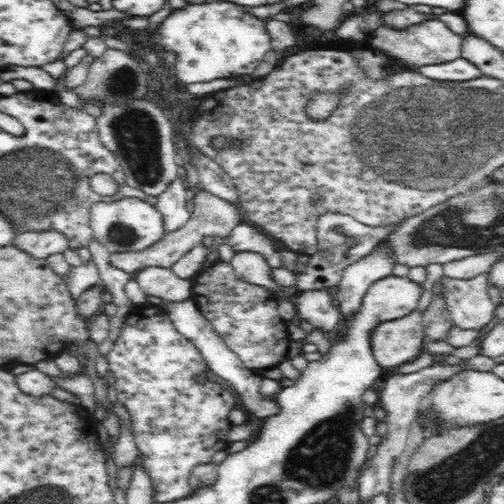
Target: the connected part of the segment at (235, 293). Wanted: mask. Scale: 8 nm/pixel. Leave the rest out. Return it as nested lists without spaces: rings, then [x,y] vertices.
[[[219,258],[192,279],[192,301],[212,323],[220,338],[234,351],[244,366],[255,372],[284,364],[292,352],[292,336],[288,322],[280,317],[277,296],[264,287],[254,286],[236,276],[232,264]]]

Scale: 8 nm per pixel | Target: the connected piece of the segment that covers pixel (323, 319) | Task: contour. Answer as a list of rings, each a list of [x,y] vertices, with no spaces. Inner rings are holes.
[[[308,290],[297,293],[297,317],[315,330],[330,332],[339,324],[339,309],[334,307],[327,290]]]

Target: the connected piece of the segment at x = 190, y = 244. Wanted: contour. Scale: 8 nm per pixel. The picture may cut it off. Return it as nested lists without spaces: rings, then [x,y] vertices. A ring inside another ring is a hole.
[[[184,165],[177,166],[177,176],[182,177],[184,188],[194,190],[194,195],[191,198],[194,211],[191,213],[188,222],[186,222],[182,228],[176,229],[174,232],[163,236],[162,239],[144,251],[110,253],[110,261],[112,261],[112,264],[118,266],[118,268],[122,268],[122,270],[128,273],[154,266],[169,268],[171,264],[174,264],[180,257],[190,252],[192,248],[196,248],[196,246],[200,245],[204,236],[227,237],[238,223],[242,223],[242,217],[240,217],[240,213],[237,212],[233,204],[228,204],[225,200],[214,196],[214,194],[207,190],[198,189],[200,184],[196,187],[194,187],[194,185],[189,186],[188,172]]]

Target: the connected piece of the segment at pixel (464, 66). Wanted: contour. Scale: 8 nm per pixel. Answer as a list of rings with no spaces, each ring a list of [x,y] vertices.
[[[456,58],[456,60],[442,64],[420,66],[417,71],[433,81],[463,82],[484,76],[474,63],[462,58]]]

